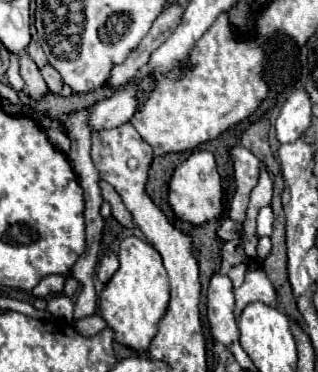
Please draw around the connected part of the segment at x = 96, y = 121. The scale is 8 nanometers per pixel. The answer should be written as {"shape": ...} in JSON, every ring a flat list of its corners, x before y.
{"shape":[[134,83,122,85,110,99,96,103,88,111,88,127,90,131,114,129,122,123,128,123,136,111,136,87]]}

